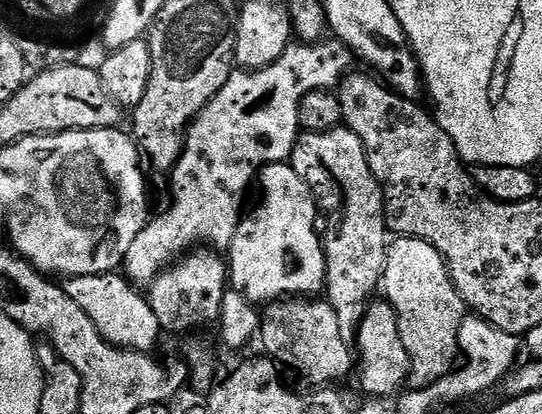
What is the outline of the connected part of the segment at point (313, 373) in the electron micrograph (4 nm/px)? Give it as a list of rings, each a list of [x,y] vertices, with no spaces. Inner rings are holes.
[[[285,298],[283,300],[271,301],[263,309],[260,317],[260,330],[258,340],[264,343],[264,348],[269,357],[277,365],[285,364],[288,368],[300,372],[300,376],[312,386],[332,386],[340,380],[348,371],[354,368],[354,360],[348,357],[349,345],[342,338],[342,332],[338,330],[338,314],[334,314],[334,306],[328,304],[324,298]]]

